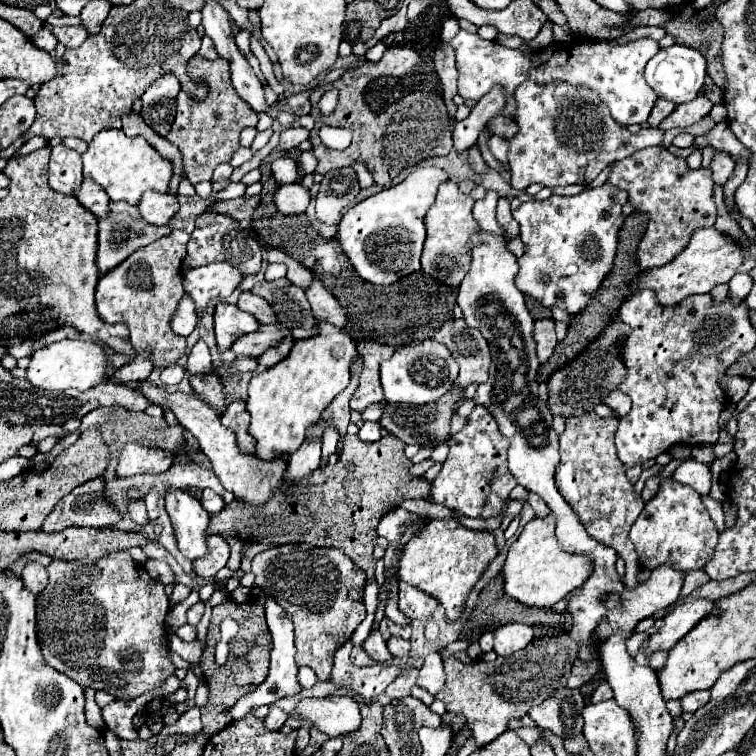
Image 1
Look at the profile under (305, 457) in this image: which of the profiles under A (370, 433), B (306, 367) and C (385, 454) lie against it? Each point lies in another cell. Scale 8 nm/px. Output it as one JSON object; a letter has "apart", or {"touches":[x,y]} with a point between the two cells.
{"A":"apart","B":{"touches":[299,446]},"C":{"touches":[302,477]}}

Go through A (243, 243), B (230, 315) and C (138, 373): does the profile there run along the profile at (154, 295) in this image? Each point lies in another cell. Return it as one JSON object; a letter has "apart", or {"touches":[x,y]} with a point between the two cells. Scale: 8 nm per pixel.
{"A":{"touches":[186,250]},"B":"apart","C":{"touches":[150,355]}}

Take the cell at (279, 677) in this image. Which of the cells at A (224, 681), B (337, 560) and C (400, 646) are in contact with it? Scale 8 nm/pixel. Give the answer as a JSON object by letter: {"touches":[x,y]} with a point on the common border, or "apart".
{"A":{"touches":[267,670]},"B":{"touches":[292,624]},"C":"apart"}

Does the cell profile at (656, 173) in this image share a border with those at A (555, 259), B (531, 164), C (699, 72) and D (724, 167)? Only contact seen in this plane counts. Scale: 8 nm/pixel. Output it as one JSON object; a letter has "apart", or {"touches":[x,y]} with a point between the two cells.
{"A":{"touches":[619,189]},"B":{"touches":[634,153]},"C":"apart","D":{"touches":[711,176]}}

